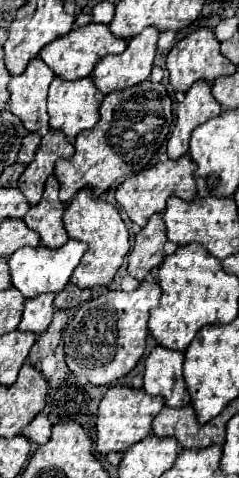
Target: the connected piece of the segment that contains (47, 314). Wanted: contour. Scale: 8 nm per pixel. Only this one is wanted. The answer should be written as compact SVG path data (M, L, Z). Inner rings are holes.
M42 293L40 297L32 297L32 301L26 301L24 315L20 321L20 331L32 331L40 335L48 329L52 315L54 315L54 293Z

